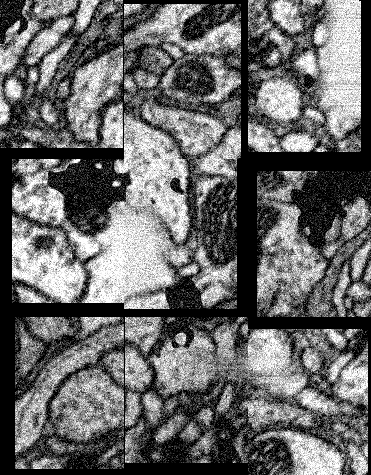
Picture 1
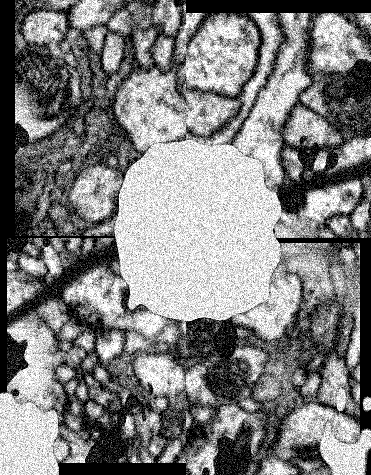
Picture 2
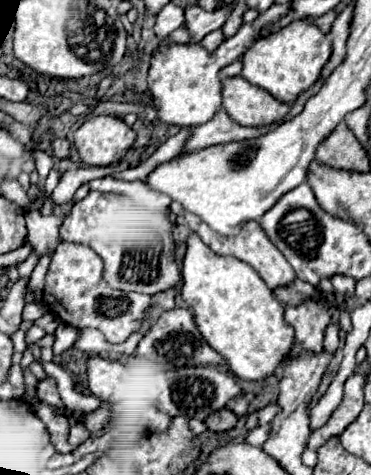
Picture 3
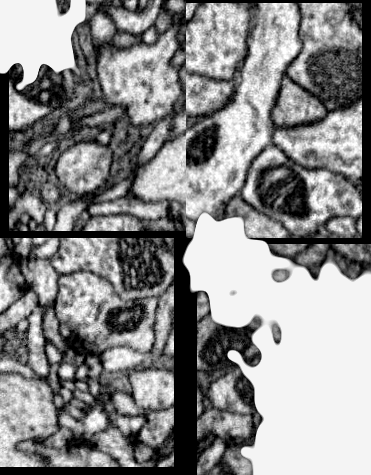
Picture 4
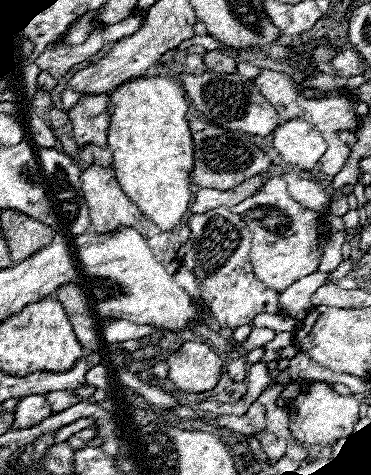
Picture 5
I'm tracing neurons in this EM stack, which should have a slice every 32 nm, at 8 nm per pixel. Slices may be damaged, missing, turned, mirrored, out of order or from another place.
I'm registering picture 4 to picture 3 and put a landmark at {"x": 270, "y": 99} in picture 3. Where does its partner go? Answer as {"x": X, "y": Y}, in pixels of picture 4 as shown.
{"x": 206, "y": 80}

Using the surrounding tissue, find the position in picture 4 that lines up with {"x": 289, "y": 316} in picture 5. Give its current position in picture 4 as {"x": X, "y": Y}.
{"x": 37, "y": 267}

